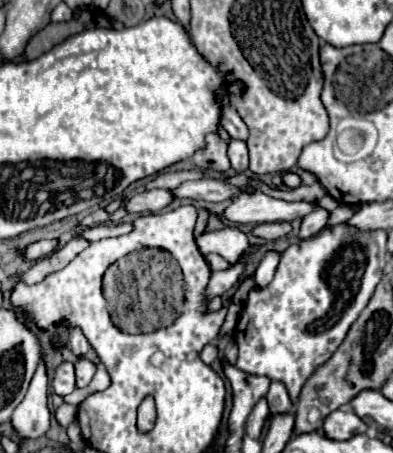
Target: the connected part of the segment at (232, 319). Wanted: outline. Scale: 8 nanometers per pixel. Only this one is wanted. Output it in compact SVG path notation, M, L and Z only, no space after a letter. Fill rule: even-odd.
M230 304L230 306L228 306L228 314L226 314L226 320L224 320L224 324L222 324L220 332L218 332L218 338L222 338L222 336L230 334L230 332L236 328L238 316L240 316L240 306L236 306L236 304Z

